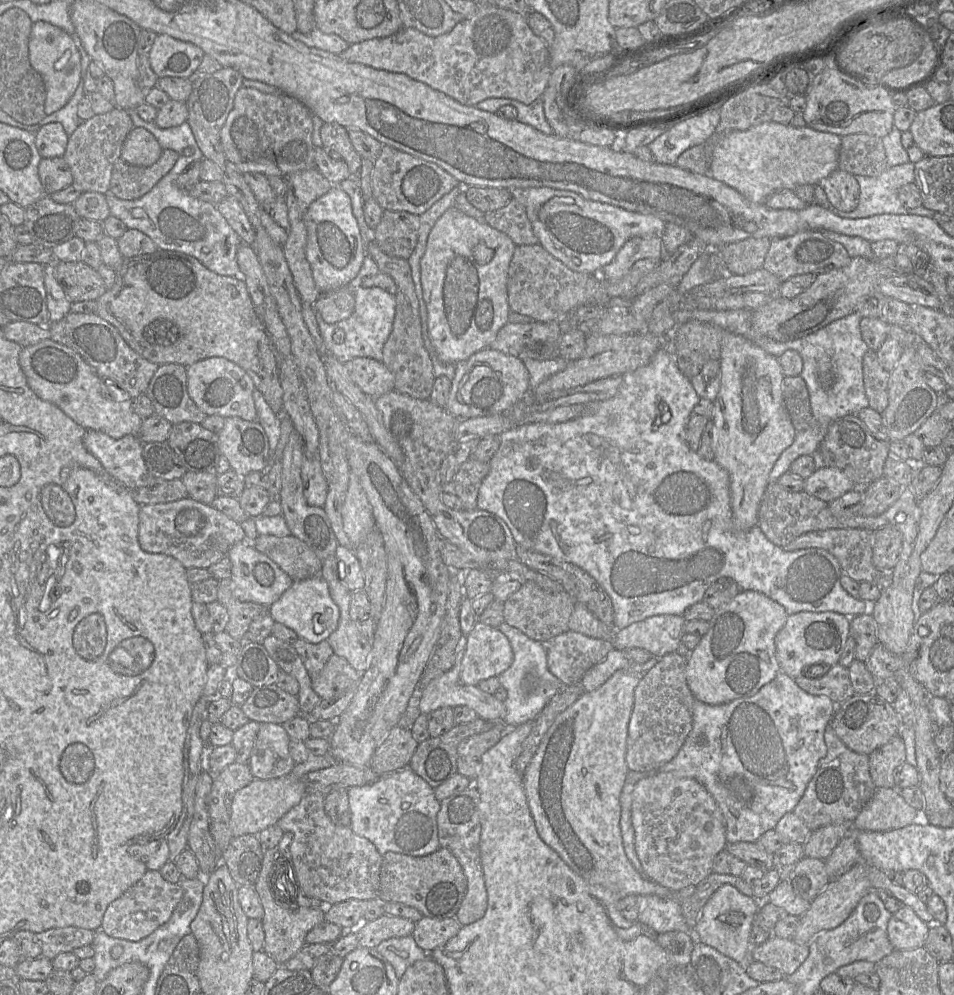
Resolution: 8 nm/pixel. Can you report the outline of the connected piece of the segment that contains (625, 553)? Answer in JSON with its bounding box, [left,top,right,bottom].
[477,347,870,630]

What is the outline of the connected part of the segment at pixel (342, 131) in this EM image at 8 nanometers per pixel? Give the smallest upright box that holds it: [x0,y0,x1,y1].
[320,123,362,177]

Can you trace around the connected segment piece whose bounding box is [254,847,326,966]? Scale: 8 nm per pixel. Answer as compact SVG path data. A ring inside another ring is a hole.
M278 847L265 849L263 864L258 879L254 885L254 889L257 892L260 902L264 909L262 918L262 926L264 929L264 946L263 951L274 959L279 966L283 965L286 961L294 957L304 945L306 935L313 929L317 924L325 921L325 905L319 908L302 908L295 907L290 909L292 906L287 896L280 895L274 889L274 880L276 877L279 879L279 875L275 872L276 857L280 856ZM274 868L274 872L273 872ZM281 896L281 901L278 901L278 897Z

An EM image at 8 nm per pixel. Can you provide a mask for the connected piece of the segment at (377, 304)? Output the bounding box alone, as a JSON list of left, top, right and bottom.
[315,254,395,364]

